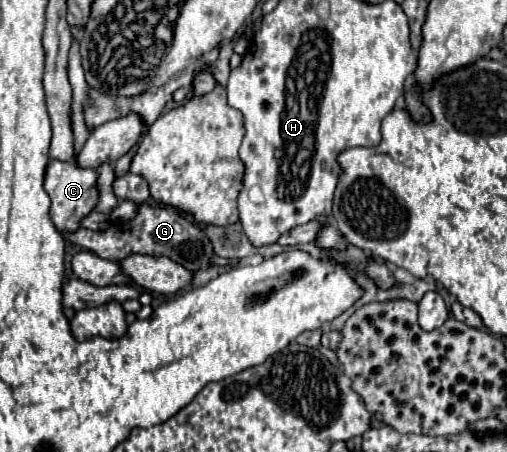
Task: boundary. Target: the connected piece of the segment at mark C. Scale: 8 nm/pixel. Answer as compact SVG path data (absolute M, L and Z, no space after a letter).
M56 159L48 161L48 169L44 175L44 189L52 201L52 209L50 209L52 223L60 233L76 231L80 227L80 219L94 209L98 201L96 179L98 179L98 173L94 169L78 167L74 161L56 161Z

